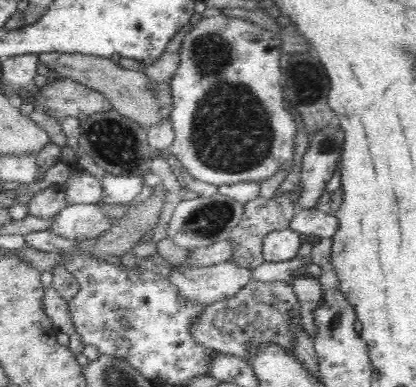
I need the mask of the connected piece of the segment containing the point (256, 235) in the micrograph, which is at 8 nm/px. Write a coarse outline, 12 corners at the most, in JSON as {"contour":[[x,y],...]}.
{"contour":[[291,195],[259,197],[232,230],[238,265],[266,262],[264,239],[291,228]]}

